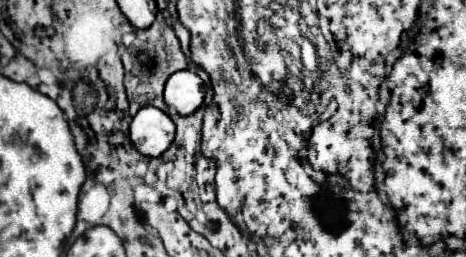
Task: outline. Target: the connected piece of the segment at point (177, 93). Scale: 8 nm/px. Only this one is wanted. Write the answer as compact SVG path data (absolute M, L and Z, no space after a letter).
M181 70L169 76L165 84L165 102L167 106L173 106L181 116L193 114L203 104L203 98L205 88L203 80L197 74Z

